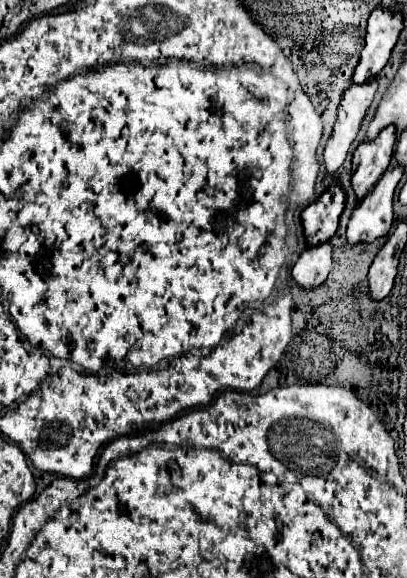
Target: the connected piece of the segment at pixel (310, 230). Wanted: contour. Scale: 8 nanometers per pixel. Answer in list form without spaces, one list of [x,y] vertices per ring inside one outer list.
[[[332,183],[318,201],[310,203],[302,211],[302,225],[306,245],[314,247],[316,243],[328,243],[338,229],[338,219],[344,209],[346,195],[338,183]]]

